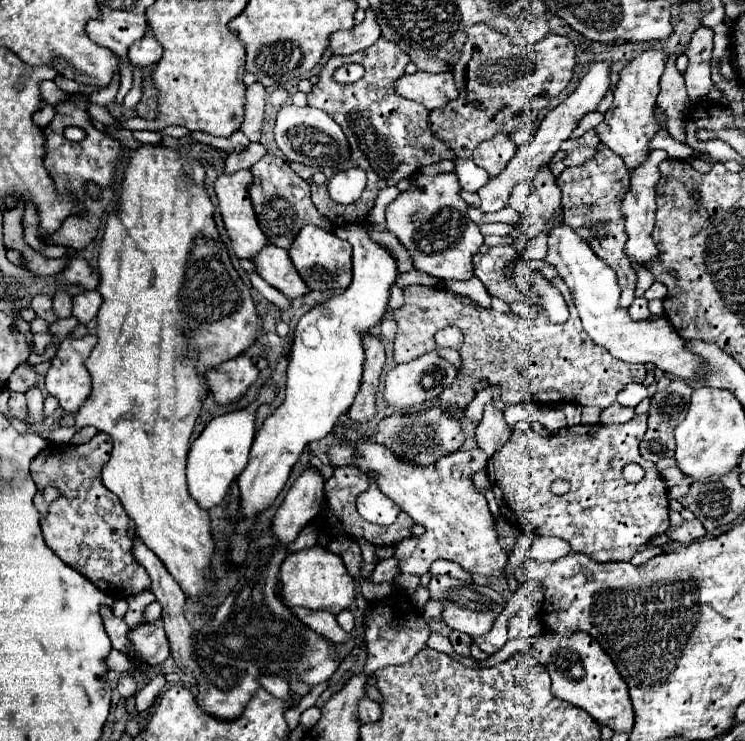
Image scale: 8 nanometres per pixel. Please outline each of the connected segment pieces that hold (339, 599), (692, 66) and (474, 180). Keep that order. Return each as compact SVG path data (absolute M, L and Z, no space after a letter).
M319 545L287 555L287 559L281 565L279 583L281 583L281 599L289 607L307 607L313 611L325 609L325 611L331 611L337 615L355 601L353 577L347 575L343 561L339 559L339 555L327 551Z
M699 27L691 43L687 45L687 57L689 65L685 69L685 83L687 83L687 97L689 101L703 101L707 91L711 89L711 49L713 49L713 29L711 27Z
M455 159L455 173L457 173L459 185L471 193L479 191L491 179L483 167L473 163L473 159Z

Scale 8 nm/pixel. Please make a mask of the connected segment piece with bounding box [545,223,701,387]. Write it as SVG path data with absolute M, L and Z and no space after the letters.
M565 223L557 225L547 235L547 243L549 251L545 261L551 263L567 283L583 329L597 345L605 347L613 357L621 361L653 363L657 369L685 379L691 387L701 387L701 383L695 379L695 371L701 367L699 357L691 355L691 351L683 347L683 339L677 335L671 323L667 323L665 317L659 317L657 321L633 321L625 309L619 309L621 289L615 271L593 253L589 243L573 227Z

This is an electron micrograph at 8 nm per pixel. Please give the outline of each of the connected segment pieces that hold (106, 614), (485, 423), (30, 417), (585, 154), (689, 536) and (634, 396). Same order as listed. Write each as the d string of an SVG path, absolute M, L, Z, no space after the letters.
M101 605L101 619L113 647L123 651L127 657L131 657L131 647L127 647L127 631L129 631L127 623L123 619L117 619L107 605Z
M485 405L485 413L483 419L477 425L475 431L475 439L477 445L487 451L489 455L493 455L495 451L499 451L507 441L509 441L509 431L505 425L503 415L499 415L499 411L495 411L491 405Z
M33 387L25 395L27 395L27 425L37 425L45 419L45 415L43 415L43 393L39 391L39 387Z
M587 131L579 139L567 139L561 143L561 149L557 151L549 167L553 167L553 171L559 173L565 167L581 167L599 153L599 143L599 137L593 135L593 131Z
M693 519L693 521L683 521L681 527L675 527L675 529L669 529L669 531L667 531L669 539L679 541L679 543L697 541L697 539L701 539L705 533L707 533L705 527L703 527L697 519Z
M631 383L631 385L627 385L625 389L619 391L617 403L629 405L629 407L637 407L637 403L643 401L647 395L649 395L649 391L647 391L647 387L643 383Z

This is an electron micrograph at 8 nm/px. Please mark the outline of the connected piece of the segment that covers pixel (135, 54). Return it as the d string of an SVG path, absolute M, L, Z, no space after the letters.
M145 35L143 39L135 41L131 47L129 47L129 61L135 65L135 67L151 67L155 65L159 59L161 59L161 53L163 49L159 47L159 43L155 41L153 35Z

